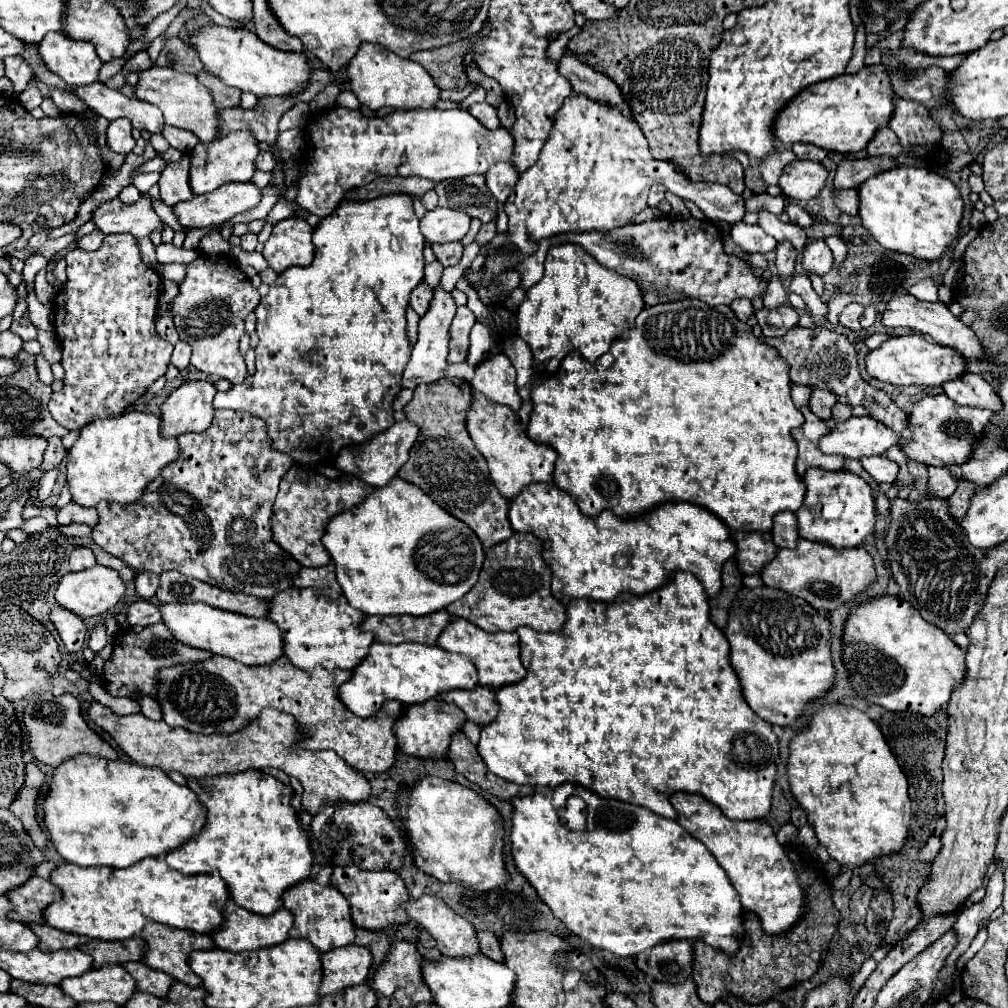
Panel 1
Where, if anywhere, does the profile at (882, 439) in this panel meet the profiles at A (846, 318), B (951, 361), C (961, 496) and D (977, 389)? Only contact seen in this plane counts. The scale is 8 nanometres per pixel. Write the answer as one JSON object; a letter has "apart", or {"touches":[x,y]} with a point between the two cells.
{"A":"apart","B":"apart","C":"apart","D":"apart"}

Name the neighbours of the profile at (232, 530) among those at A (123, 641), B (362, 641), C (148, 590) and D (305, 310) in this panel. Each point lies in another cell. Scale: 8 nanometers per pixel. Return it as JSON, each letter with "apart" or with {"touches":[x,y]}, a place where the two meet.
{"A":"apart","B":{"touches":[279,591]},"C":{"touches":[148,571]},"D":{"touches":[265,426]}}

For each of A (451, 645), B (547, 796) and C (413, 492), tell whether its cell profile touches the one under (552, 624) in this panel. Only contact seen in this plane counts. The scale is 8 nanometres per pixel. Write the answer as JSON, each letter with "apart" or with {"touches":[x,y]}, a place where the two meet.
{"A":{"touches":[480,627]},"B":"apart","C":{"touches":[473,585]}}

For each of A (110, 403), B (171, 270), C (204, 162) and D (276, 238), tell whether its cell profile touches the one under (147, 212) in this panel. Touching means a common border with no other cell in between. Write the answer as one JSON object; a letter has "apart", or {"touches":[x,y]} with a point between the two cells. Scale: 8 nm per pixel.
{"A":{"touches":[121,233]},"B":"apart","C":"apart","D":"apart"}

